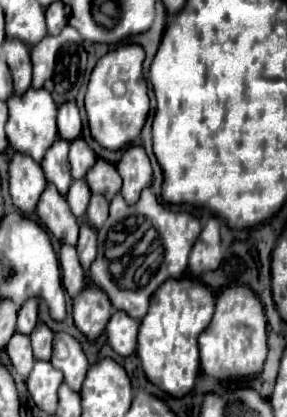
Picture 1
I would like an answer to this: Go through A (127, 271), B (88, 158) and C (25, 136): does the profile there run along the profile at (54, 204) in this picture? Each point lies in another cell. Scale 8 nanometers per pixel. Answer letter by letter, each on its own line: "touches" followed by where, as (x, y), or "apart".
A: apart
B: apart
C: apart

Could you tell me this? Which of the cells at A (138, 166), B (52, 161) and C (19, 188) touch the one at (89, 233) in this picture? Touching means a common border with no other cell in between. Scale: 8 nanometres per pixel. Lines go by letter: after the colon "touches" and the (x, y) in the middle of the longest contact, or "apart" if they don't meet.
A: apart
B: apart
C: apart

